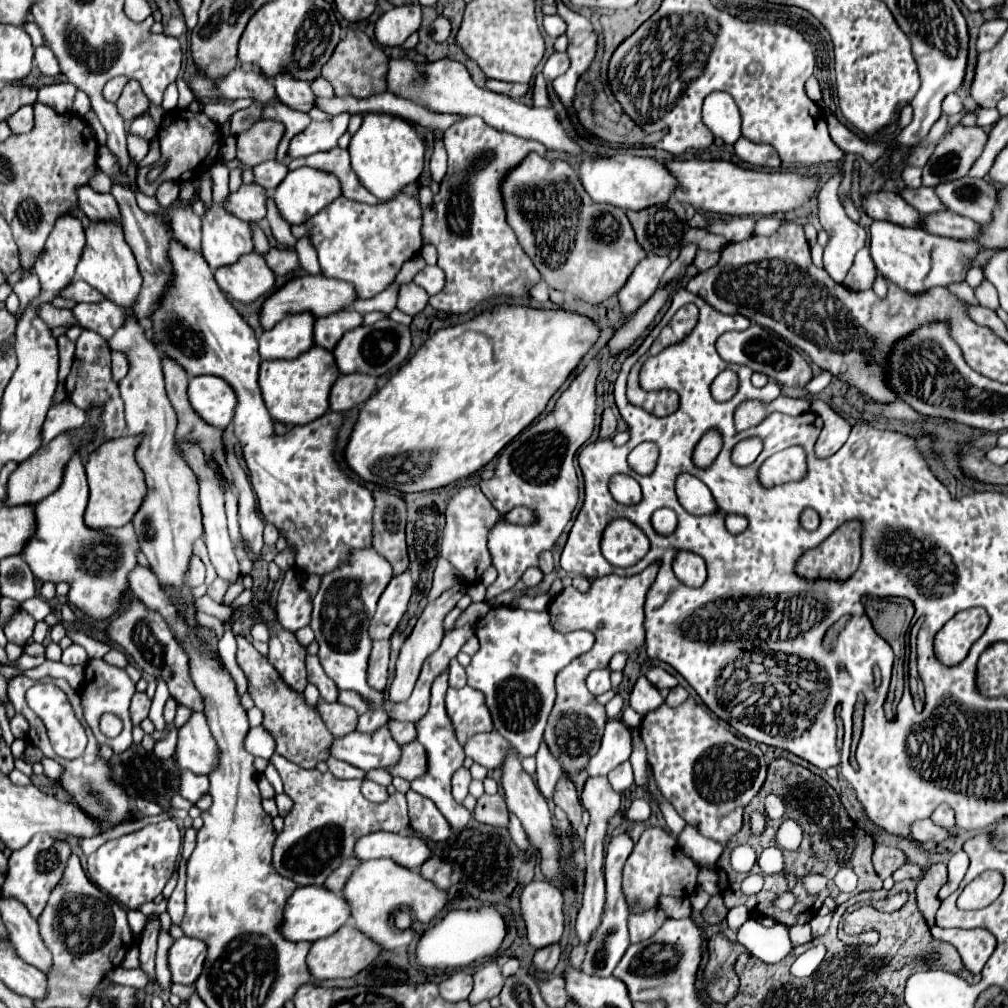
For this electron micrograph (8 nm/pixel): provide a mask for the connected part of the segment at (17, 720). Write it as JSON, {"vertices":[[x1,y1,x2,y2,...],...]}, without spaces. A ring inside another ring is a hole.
{"vertices":[[19,714,13,716,9,724,11,724,11,732,13,732,15,738,25,738,25,732,29,730,29,724,27,724,27,720,23,716,19,716]]}

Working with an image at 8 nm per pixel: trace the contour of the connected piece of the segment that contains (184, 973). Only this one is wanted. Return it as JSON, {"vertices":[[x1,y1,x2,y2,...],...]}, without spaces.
{"vertices":[[179,938,169,948,169,970,173,984,193,984,201,974,205,960,205,944,193,938]]}

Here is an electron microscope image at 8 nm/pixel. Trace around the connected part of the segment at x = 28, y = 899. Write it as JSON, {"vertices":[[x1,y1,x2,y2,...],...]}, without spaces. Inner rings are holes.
{"vertices":[[51,834,33,836,33,840,27,846,23,846,21,850,15,850,11,854,9,872,7,872,7,880,1,888,1,896,19,900,21,904,27,906,29,914,37,920,49,900,49,894,59,884,69,856,71,856,71,846,65,840,51,836]]}

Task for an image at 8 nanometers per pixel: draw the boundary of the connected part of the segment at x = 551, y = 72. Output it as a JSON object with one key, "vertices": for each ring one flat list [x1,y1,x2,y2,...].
{"vertices":[[555,52,543,66,543,76,547,78,547,82,553,82,557,76,561,76,567,68,569,68,569,56,567,52]]}

